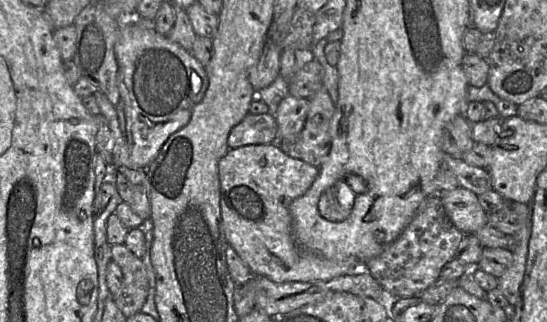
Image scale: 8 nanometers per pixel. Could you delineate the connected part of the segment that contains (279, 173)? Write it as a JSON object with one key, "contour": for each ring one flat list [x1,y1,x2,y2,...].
{"contour":[[275,142,229,148,218,163,218,173,223,236,254,275,265,276,276,283,310,282,330,280,341,275,355,273,365,267,365,264,354,256,342,260,324,258,301,247,293,235,289,204,311,187,319,174,318,167,288,156]]}

